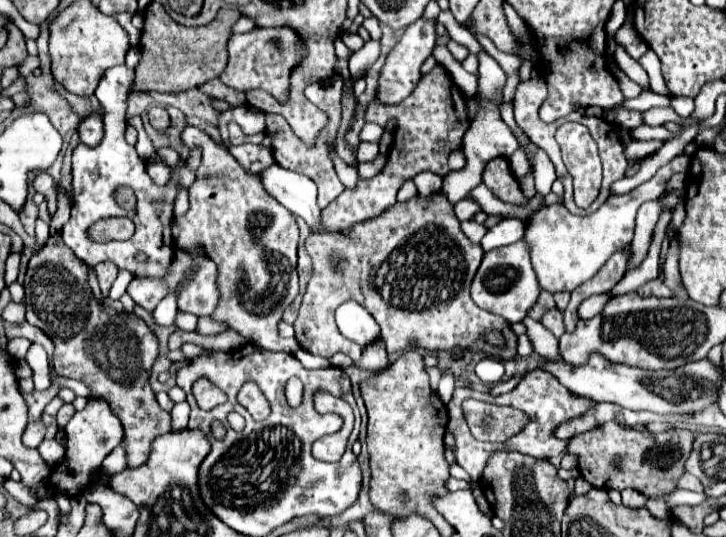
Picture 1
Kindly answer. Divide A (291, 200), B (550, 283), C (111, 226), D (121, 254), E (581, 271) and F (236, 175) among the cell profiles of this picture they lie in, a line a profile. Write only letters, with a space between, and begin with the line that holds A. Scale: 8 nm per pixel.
A
B E
C
D
F

